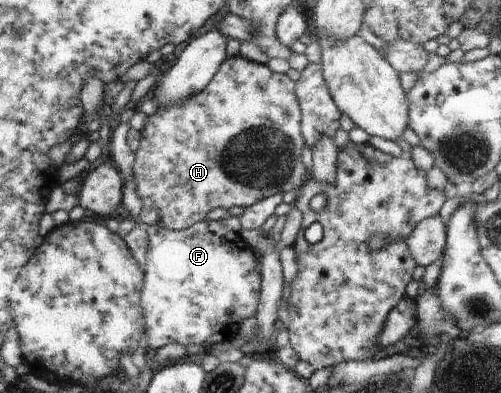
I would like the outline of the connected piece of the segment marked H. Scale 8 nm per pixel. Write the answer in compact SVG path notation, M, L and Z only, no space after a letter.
M241 55L226 58L225 62L219 66L217 74L213 80L196 94L194 97L184 99L181 103L176 103L172 107L159 107L154 115L147 117L147 124L141 130L139 148L134 154L133 176L136 184L136 193L143 203L143 210L138 214L139 225L155 225L171 230L186 229L192 224L206 219L207 214L214 208L249 208L252 204L262 201L267 197L277 193L295 192L308 180L309 173L301 161L301 151L306 144L302 135L301 111L298 105L298 98L295 94L295 83L285 73L271 71L267 64L256 63L247 60Z

